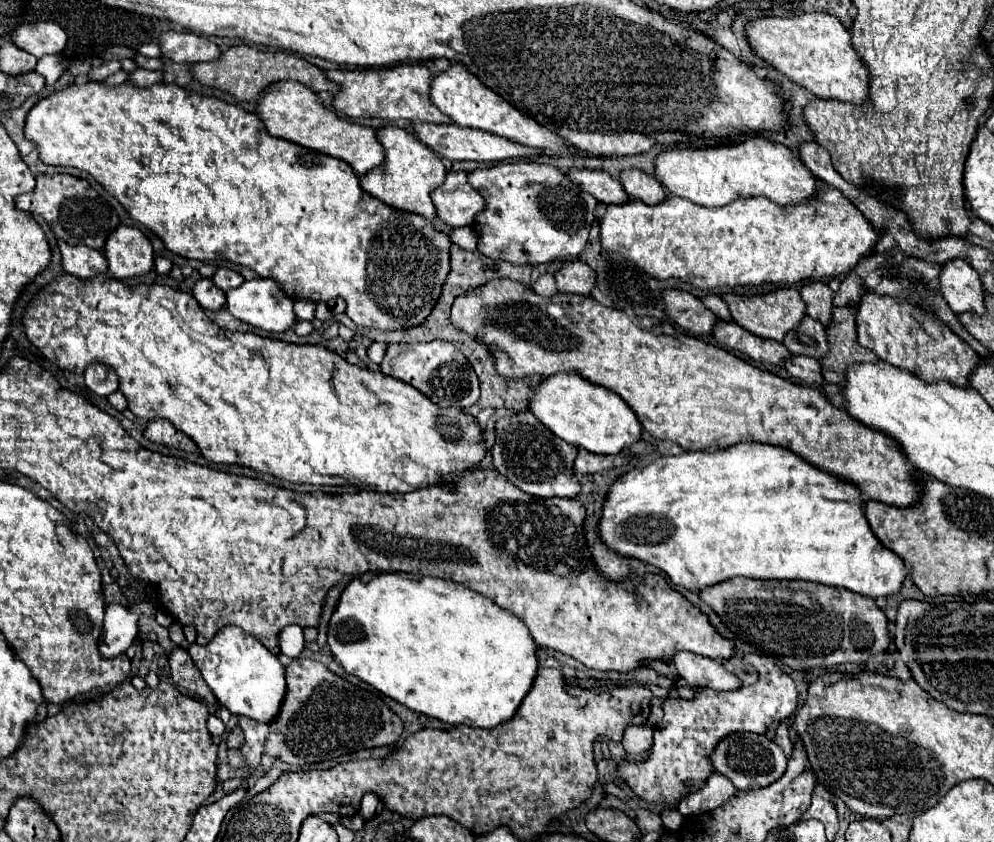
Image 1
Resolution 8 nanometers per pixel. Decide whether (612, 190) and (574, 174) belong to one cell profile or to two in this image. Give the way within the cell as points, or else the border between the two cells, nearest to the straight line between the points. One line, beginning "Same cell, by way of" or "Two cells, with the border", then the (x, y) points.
Same cell, by way of (592, 177)

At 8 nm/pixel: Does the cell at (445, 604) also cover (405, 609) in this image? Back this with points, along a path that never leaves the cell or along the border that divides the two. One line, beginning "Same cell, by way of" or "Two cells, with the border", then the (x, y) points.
Same cell, by way of (425, 600)

